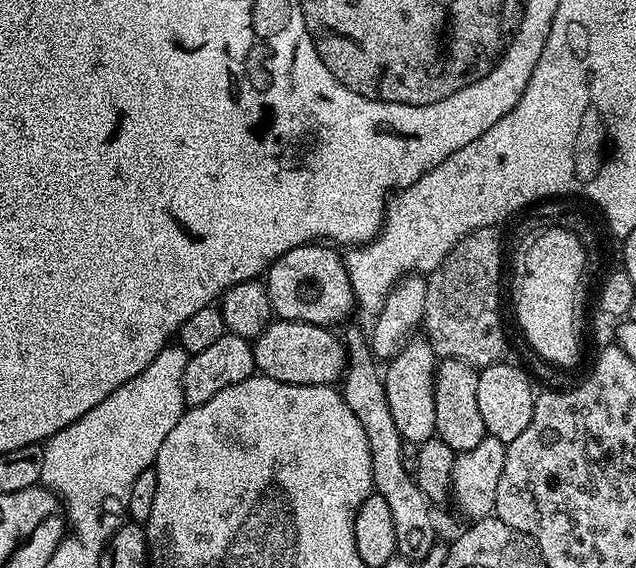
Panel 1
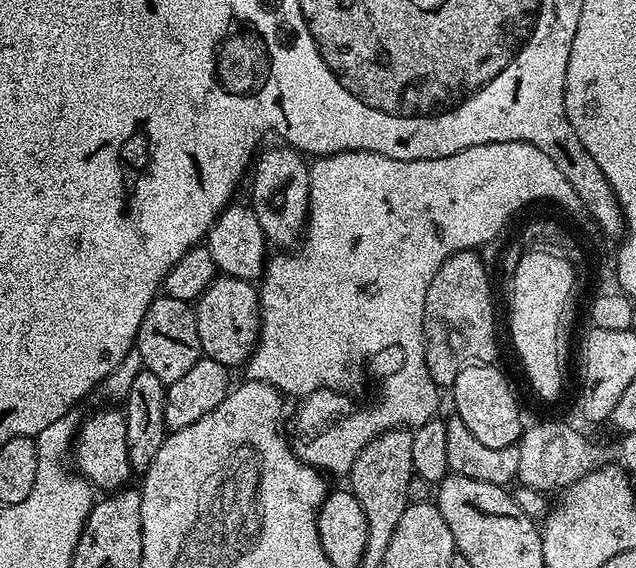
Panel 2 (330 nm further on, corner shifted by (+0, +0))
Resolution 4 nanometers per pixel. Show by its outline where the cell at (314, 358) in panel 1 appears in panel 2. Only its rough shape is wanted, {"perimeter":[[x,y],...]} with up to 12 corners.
{"perimeter":[[217,275],[195,301],[203,355],[236,370],[260,341],[260,293]]}

